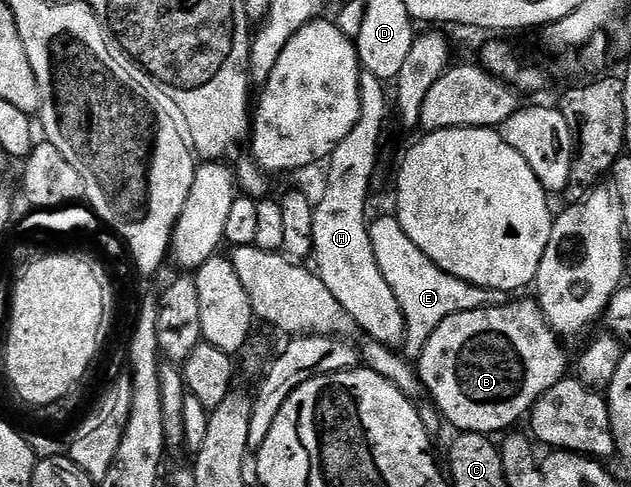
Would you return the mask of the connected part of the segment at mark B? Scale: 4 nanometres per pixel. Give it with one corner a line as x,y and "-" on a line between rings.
516,297
511,301
505,301
498,304
496,307
483,307
482,309
474,309
473,311
463,311
462,313
454,313
450,317
446,317
446,321
442,321
442,325
438,325
438,329
434,329
434,333
430,337
430,341
426,341
426,345
422,349
418,360
418,374
425,392
429,391
432,394
431,402
436,410
443,416
443,422
450,425
453,423
460,433
471,433
473,435
486,435
489,437
495,436
495,431
499,433
507,432
520,418
527,416
532,410
532,406
539,401
544,391
548,391
554,385
558,385
560,379
565,378
570,371
570,355
564,352
564,347
561,340
558,338
552,326
546,321
546,317
542,313
539,303
535,298
520,299
524,297

